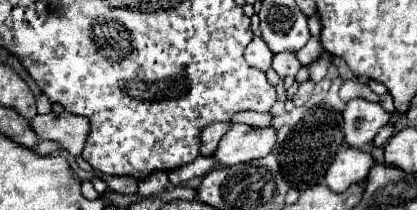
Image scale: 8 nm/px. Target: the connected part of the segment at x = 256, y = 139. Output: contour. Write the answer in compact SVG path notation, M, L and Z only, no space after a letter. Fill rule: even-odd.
M233 124L231 130L221 138L215 158L223 166L245 164L267 156L277 144L277 130L273 126L255 128L247 124Z

